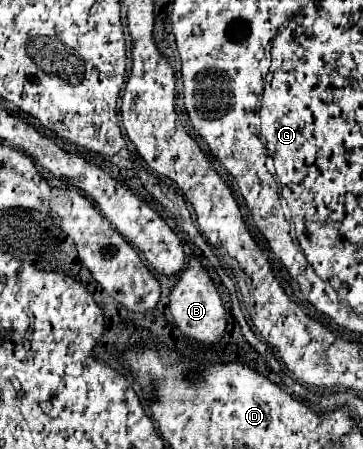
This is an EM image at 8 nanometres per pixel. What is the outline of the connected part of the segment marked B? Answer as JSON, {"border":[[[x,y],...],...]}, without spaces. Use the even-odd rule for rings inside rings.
{"border":[[[191,260],[187,264],[187,268],[179,274],[179,282],[175,284],[175,288],[171,292],[169,308],[171,308],[175,324],[187,338],[213,346],[227,334],[227,316],[229,314],[221,302],[221,296],[219,296],[215,284],[211,282],[209,274],[201,268],[201,264],[197,260]]]}

